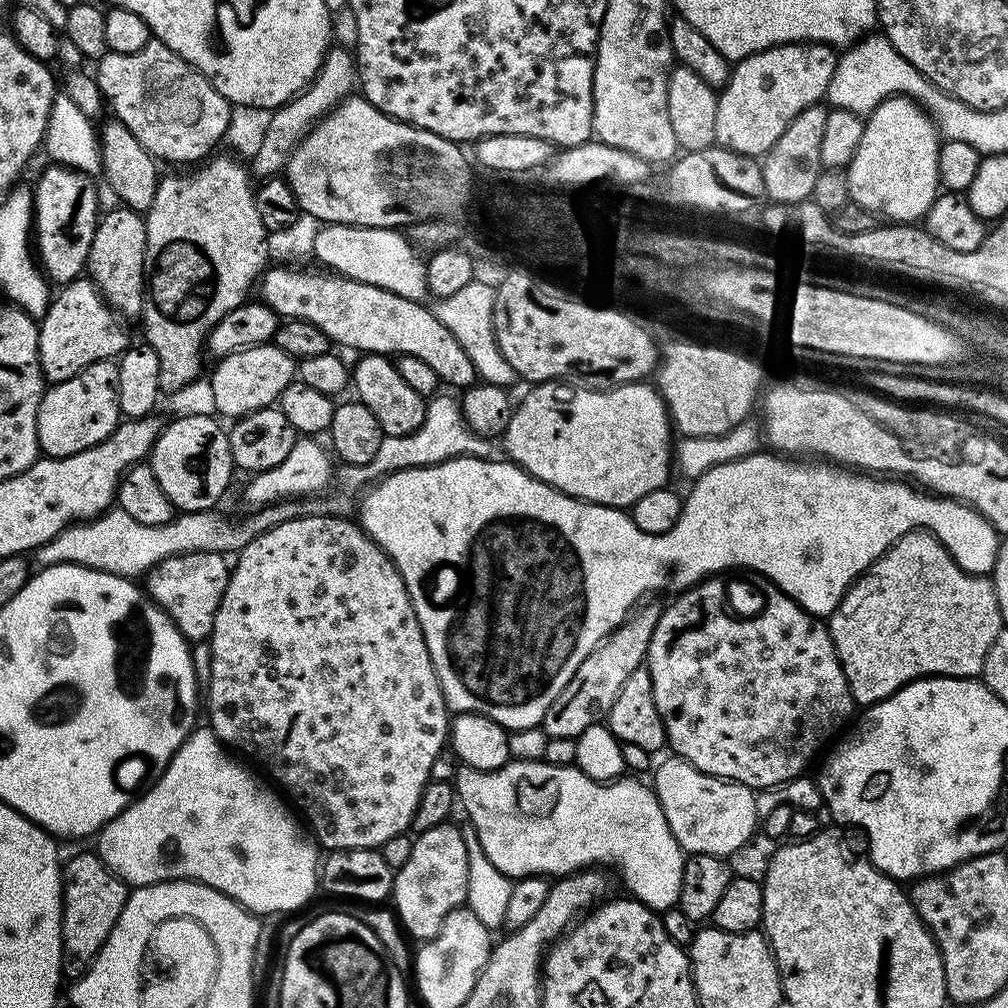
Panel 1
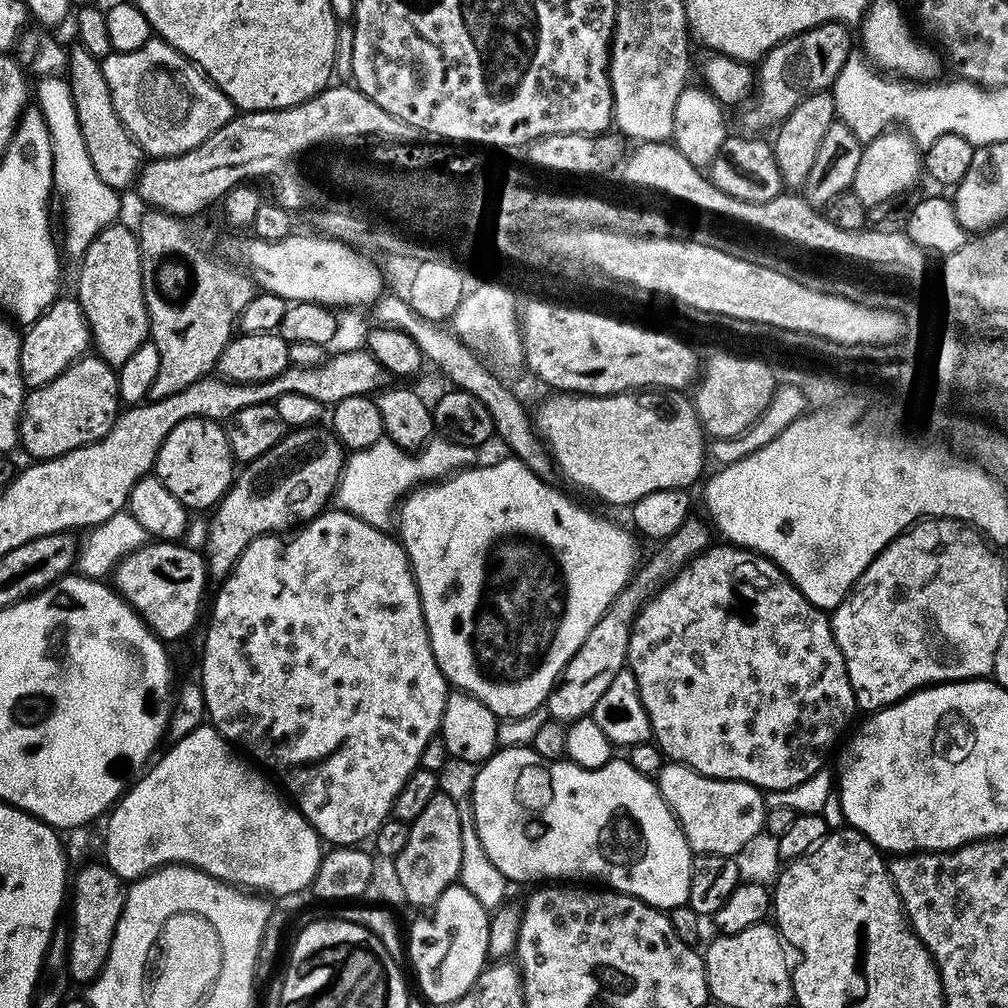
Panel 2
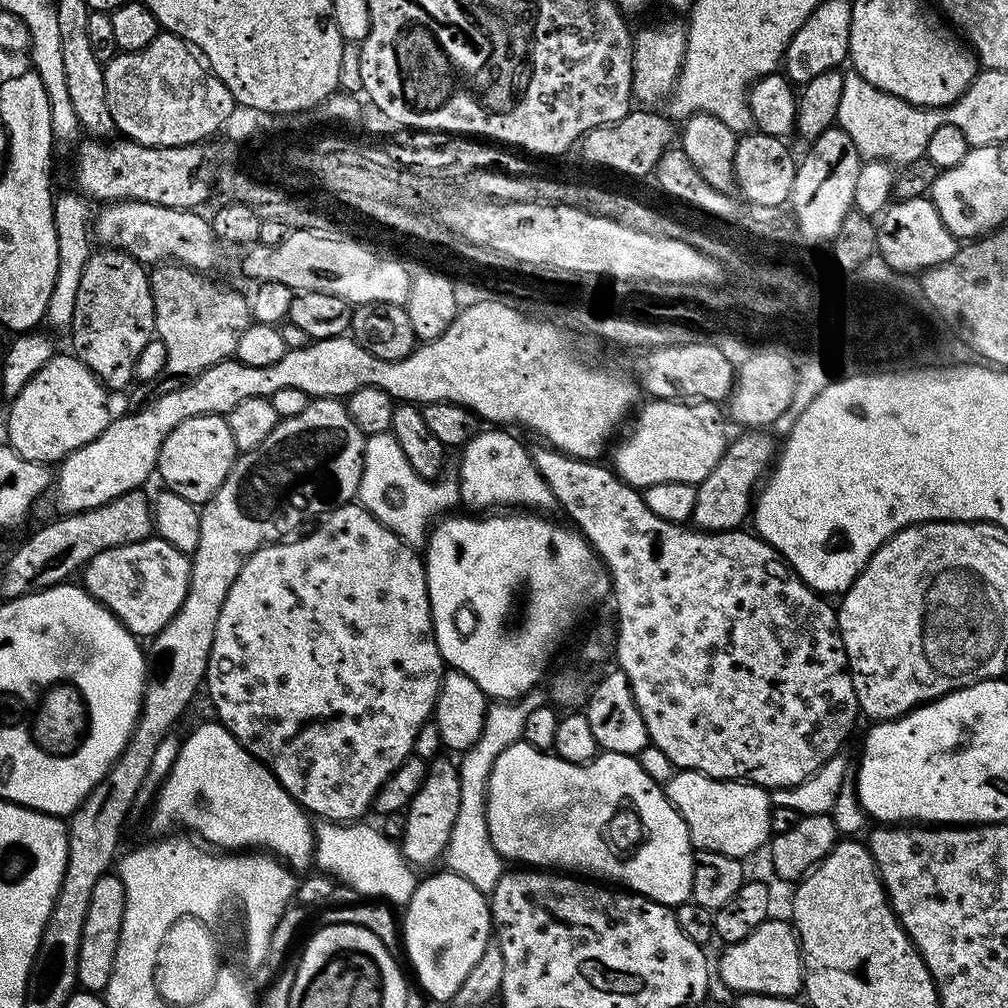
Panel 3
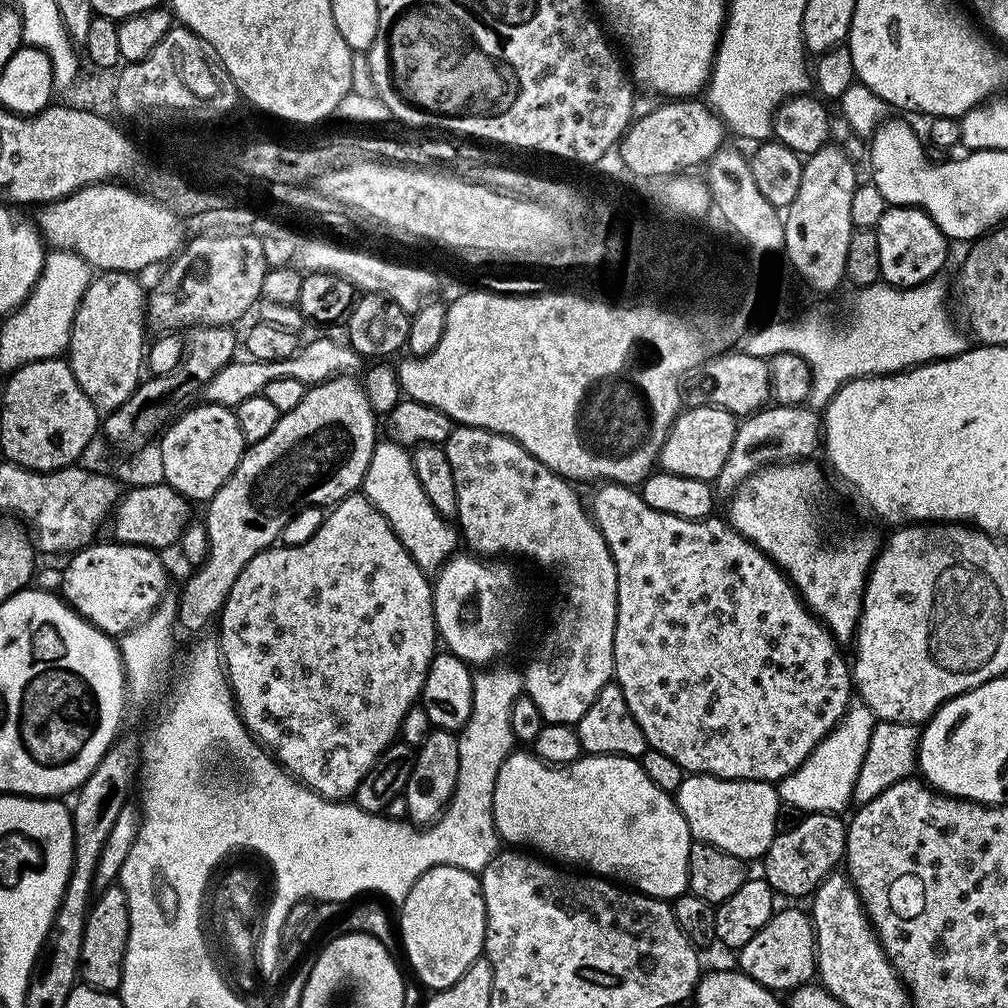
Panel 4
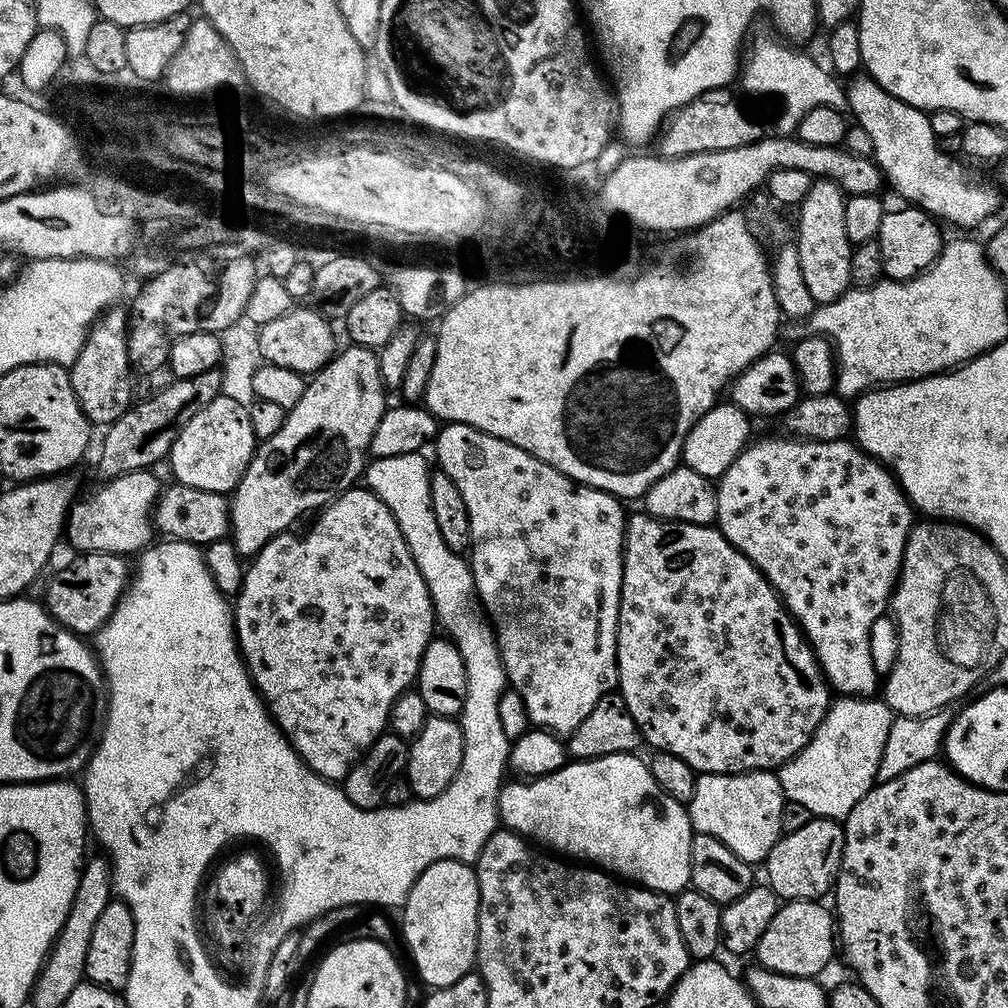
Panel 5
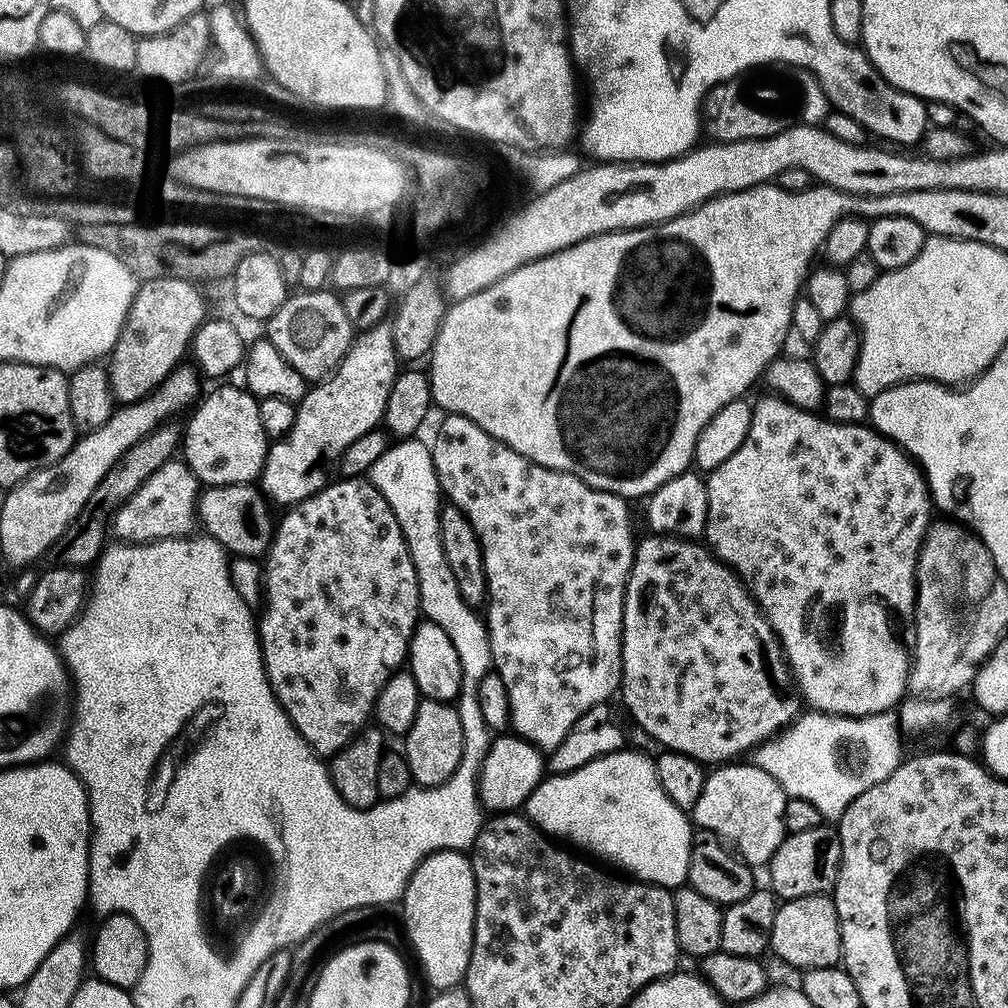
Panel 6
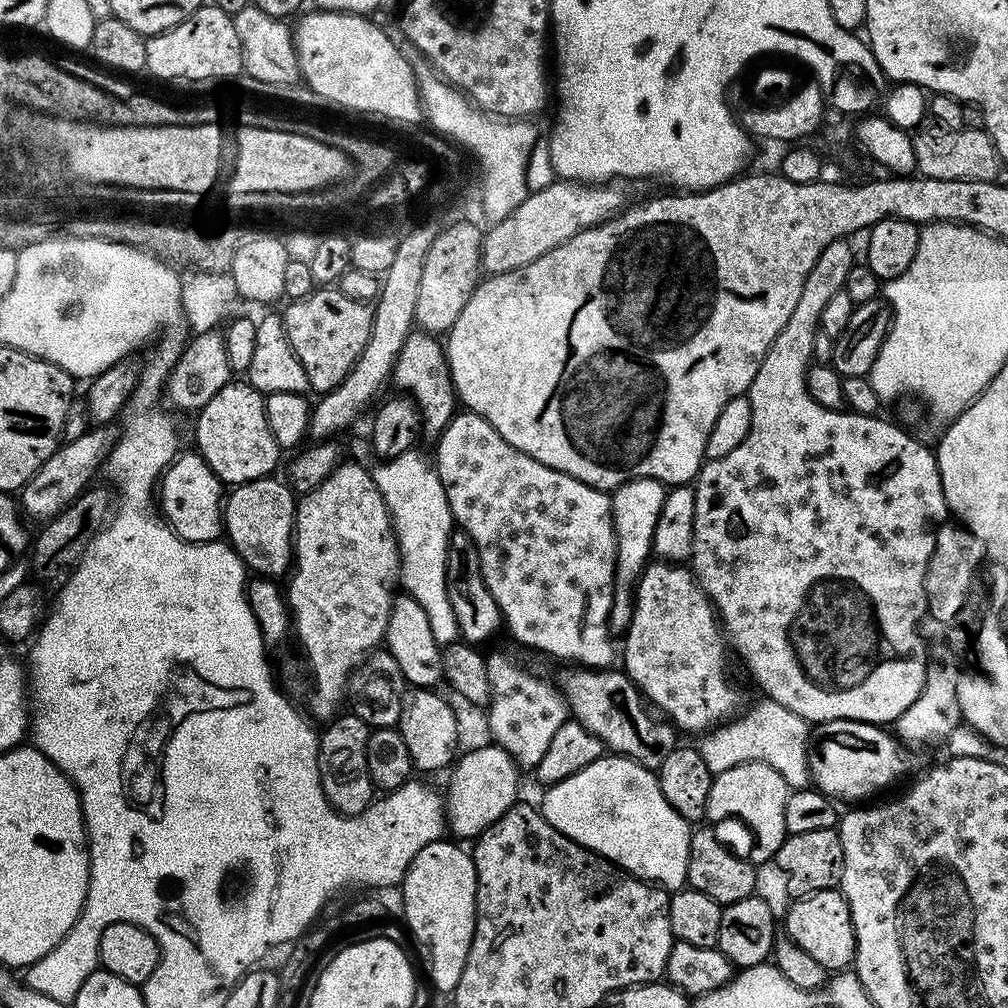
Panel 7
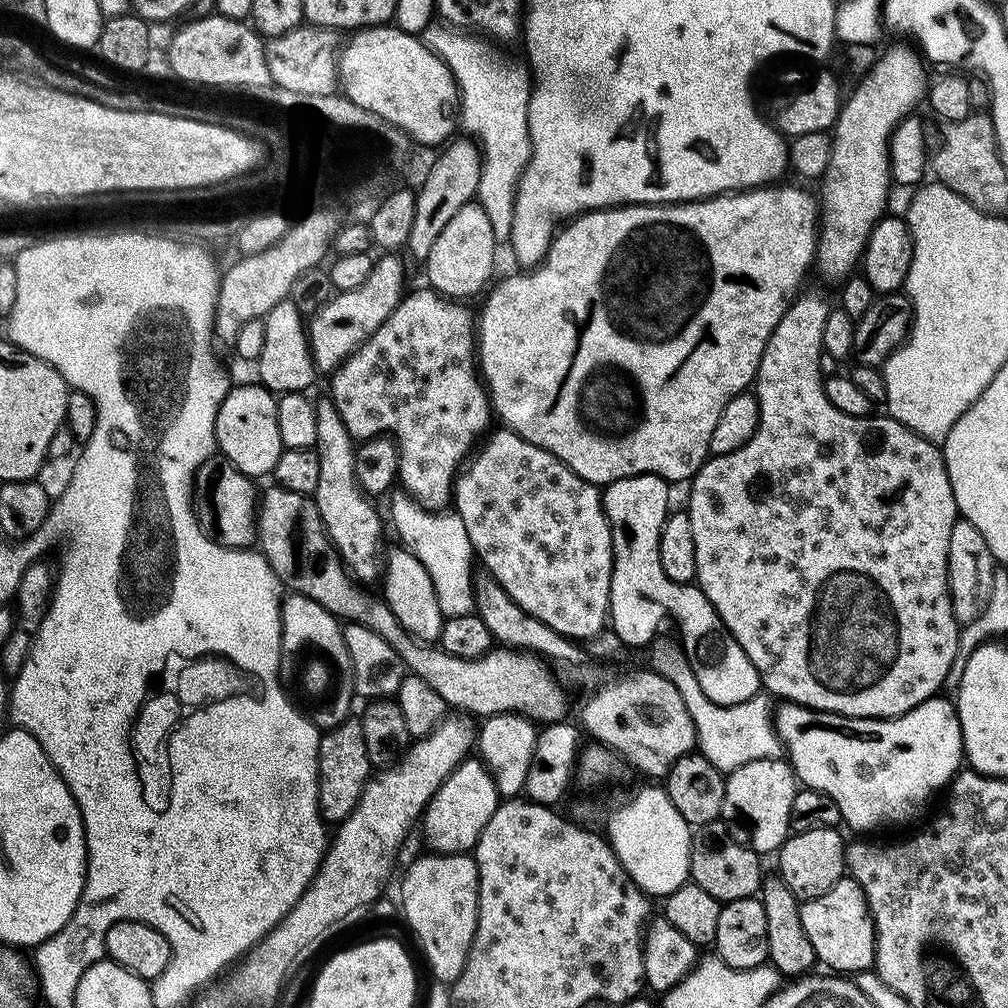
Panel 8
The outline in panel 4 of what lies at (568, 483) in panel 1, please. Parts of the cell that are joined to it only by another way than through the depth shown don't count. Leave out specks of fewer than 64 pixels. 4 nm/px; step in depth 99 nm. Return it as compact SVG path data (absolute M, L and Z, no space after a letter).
M709 404L692 406L681 411L666 442L660 448L659 467L670 474L682 474L686 478L698 478L709 482L715 481L722 466L726 466L730 446L734 446L737 423L737 417L731 412Z

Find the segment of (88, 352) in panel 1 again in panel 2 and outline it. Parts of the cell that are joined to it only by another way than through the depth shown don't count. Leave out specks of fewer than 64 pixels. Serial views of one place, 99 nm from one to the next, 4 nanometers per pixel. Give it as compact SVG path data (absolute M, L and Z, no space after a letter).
M74 298L64 299L55 300L35 322L27 325L20 337L20 377L24 379L25 389L31 390L46 386L46 382L54 382L62 370L69 368L89 351L88 323L82 314L80 303Z

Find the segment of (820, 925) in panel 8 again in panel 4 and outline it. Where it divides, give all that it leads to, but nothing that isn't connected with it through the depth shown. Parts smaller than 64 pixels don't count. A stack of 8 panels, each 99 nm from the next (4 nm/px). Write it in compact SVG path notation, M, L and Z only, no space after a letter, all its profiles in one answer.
M784 908L772 913L770 922L738 950L739 971L744 972L754 982L766 986L777 994L787 994L793 988L800 988L817 975L816 971L816 931L812 917L800 908Z

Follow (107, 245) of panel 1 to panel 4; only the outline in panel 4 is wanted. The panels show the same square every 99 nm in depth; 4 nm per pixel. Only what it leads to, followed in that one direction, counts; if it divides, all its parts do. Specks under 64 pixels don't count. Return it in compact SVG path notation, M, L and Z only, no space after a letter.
M130 272L93 275L74 314L66 359L78 386L82 386L82 394L94 402L101 414L118 410L142 383L140 368L142 372L146 364L146 288L136 280Z

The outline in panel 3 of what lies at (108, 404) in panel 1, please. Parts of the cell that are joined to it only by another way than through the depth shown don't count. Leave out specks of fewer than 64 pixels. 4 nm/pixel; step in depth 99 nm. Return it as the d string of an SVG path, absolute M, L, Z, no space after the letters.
M53 354L50 362L7 405L7 443L22 458L39 464L55 465L74 450L86 446L86 442L94 442L106 430L110 419L109 393L104 385L75 354L67 355Z

